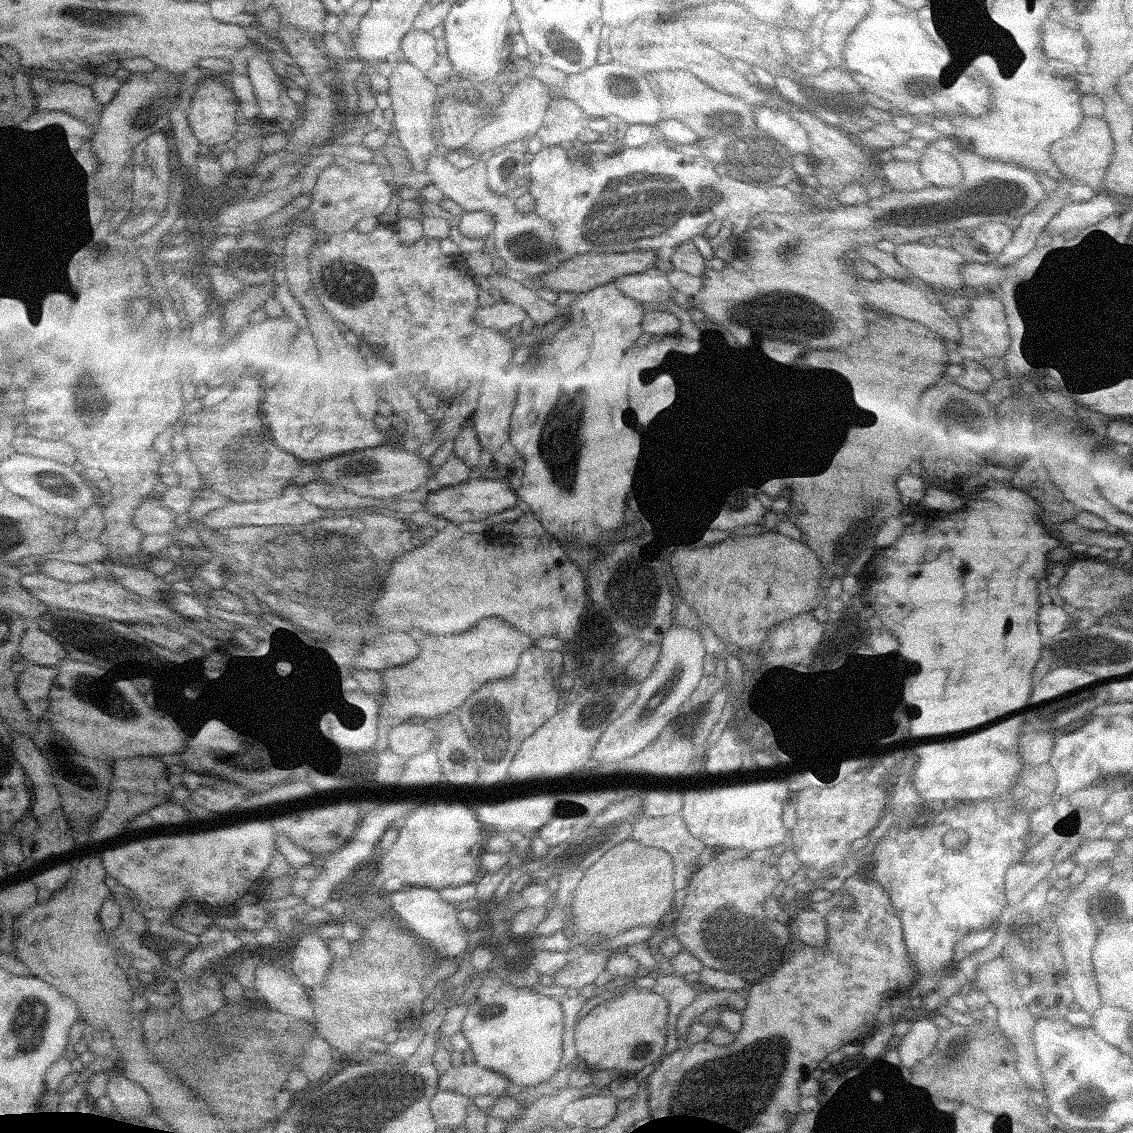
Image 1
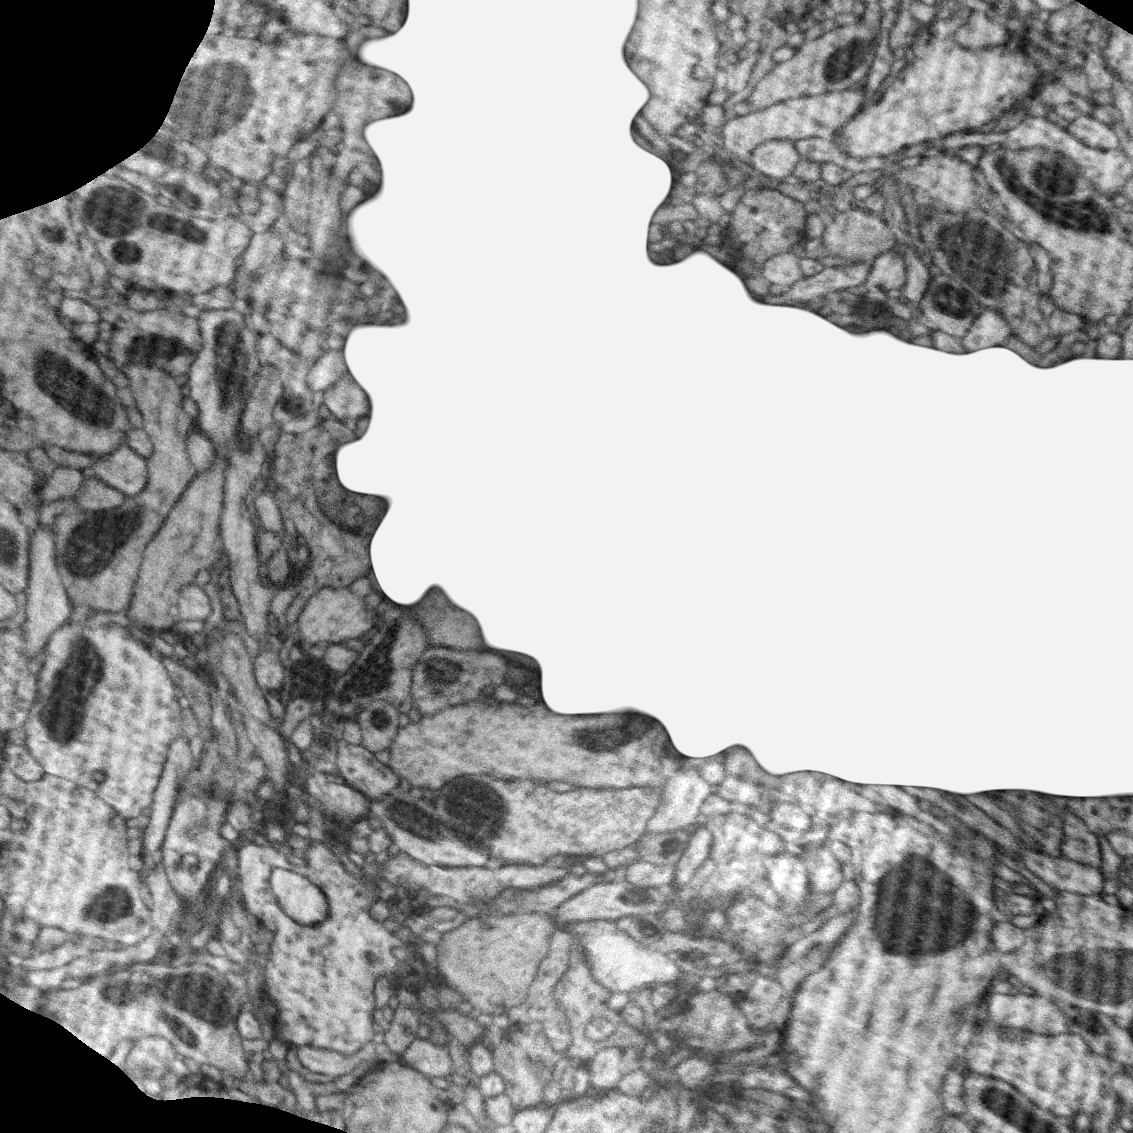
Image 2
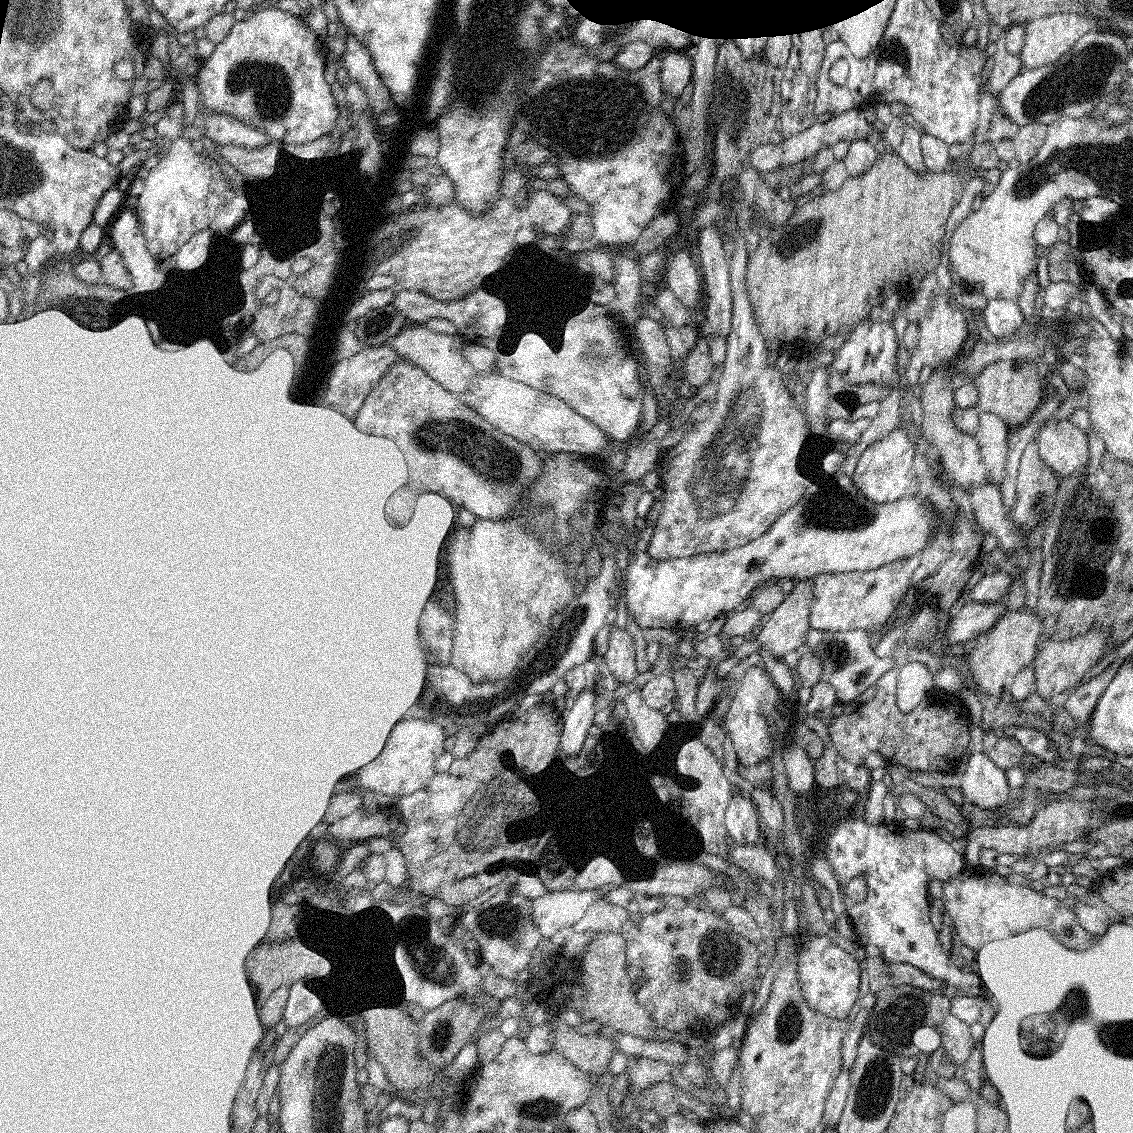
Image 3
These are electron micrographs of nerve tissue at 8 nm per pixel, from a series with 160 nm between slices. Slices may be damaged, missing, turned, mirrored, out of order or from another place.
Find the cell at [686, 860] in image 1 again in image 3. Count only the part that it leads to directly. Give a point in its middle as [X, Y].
[290, 313]

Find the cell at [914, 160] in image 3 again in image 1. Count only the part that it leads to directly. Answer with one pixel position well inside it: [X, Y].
[935, 267]

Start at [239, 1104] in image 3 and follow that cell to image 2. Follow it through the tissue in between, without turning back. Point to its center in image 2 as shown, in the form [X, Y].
[10, 475]

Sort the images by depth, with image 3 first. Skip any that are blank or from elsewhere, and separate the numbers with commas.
3, 2, 1

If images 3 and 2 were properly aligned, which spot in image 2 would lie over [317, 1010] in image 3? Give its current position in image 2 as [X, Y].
[132, 456]

